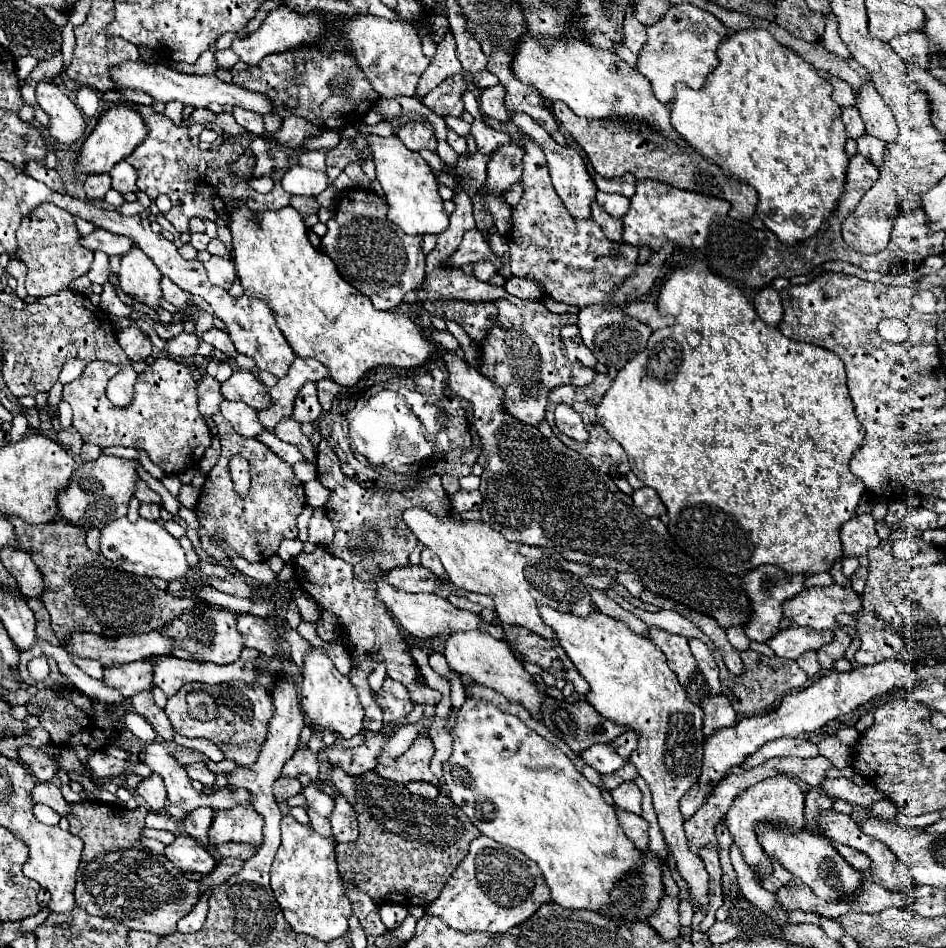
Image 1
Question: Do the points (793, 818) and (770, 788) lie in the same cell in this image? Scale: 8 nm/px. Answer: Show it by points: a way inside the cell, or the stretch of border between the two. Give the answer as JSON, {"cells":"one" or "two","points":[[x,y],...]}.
{"cells":"one","points":[[780,803]]}

